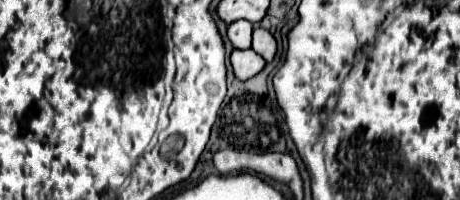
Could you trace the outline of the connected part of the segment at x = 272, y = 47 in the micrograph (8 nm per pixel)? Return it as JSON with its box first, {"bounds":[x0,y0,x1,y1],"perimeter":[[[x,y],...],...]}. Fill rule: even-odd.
{"bounds":[253,27,277,61],"perimeter":[[[257,27],[253,31],[253,51],[257,51],[265,61],[273,61],[275,53],[277,53],[275,37],[267,29]]]}

